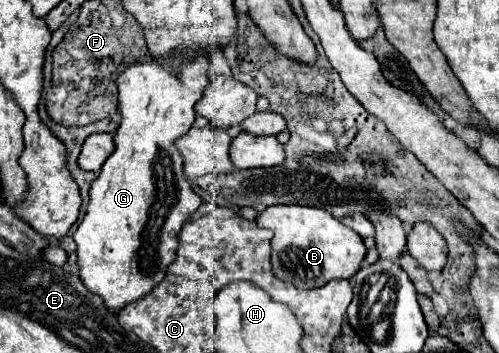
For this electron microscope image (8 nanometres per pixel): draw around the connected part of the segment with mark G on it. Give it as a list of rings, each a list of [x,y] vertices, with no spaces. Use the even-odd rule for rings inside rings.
[[[147,57],[145,61],[137,61],[127,67],[117,79],[119,113],[123,119],[115,133],[115,151],[105,161],[99,177],[93,181],[87,213],[73,233],[79,255],[79,277],[91,293],[103,299],[111,313],[119,313],[129,303],[143,299],[165,279],[167,267],[173,263],[179,247],[177,237],[181,227],[203,203],[185,179],[183,157],[175,141],[183,137],[195,121],[193,107],[207,89],[209,65],[211,59],[197,59],[195,63],[181,65],[179,75],[179,69],[173,69],[169,63]]]

